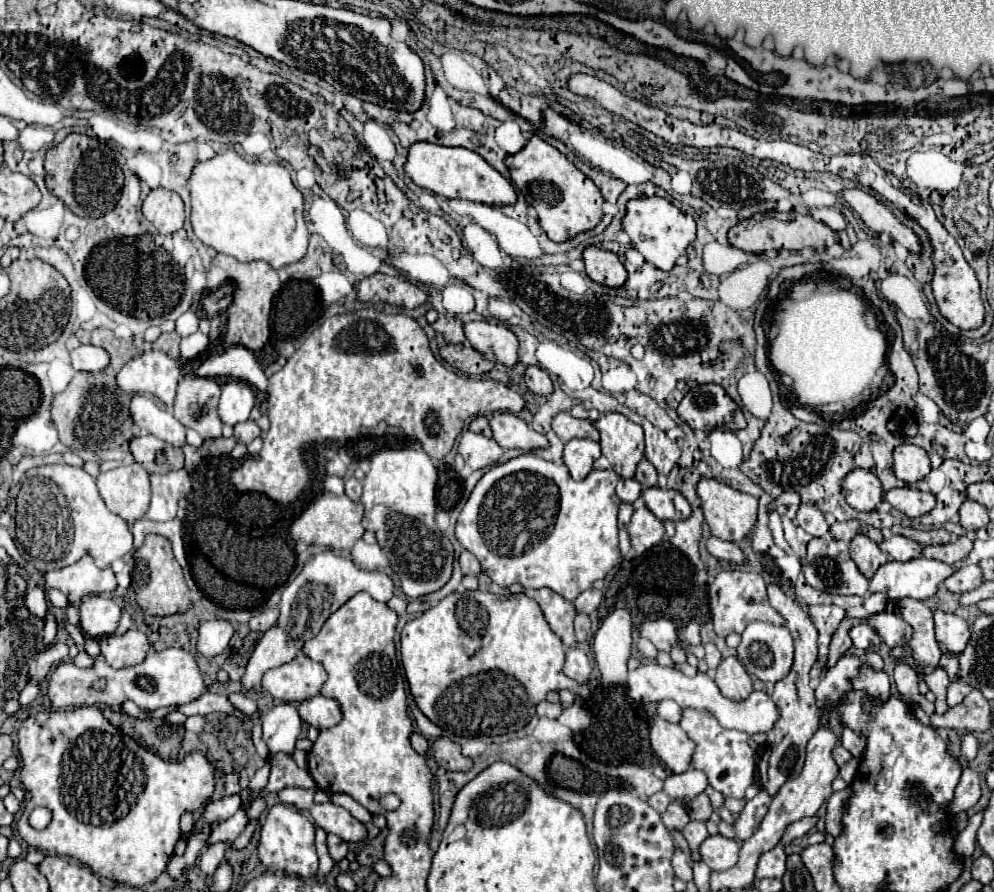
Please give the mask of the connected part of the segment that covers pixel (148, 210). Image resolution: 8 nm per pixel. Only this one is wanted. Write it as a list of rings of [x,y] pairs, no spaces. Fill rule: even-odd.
[[[157,188],[151,190],[149,196],[143,202],[143,214],[149,222],[153,222],[153,226],[159,230],[159,234],[173,234],[177,230],[183,228],[185,222],[185,214],[183,214],[183,200],[179,198],[179,194],[165,190],[165,188]]]

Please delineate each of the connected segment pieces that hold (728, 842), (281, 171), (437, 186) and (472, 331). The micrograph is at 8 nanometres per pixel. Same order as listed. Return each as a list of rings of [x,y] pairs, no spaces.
[[[715,834],[701,842],[699,854],[711,870],[729,870],[739,858],[739,844],[731,838],[725,838],[723,834]]]
[[[235,150],[219,152],[207,162],[199,162],[191,174],[191,224],[197,238],[217,252],[235,256],[241,262],[265,260],[275,270],[299,262],[307,254],[309,232],[303,218],[303,194],[293,186],[289,170],[281,164],[247,162]]]
[[[415,142],[409,146],[405,174],[421,188],[445,198],[465,198],[481,204],[507,206],[517,200],[517,194],[507,178],[489,166],[477,152],[455,146],[441,146],[431,142]]]
[[[487,320],[469,322],[465,324],[465,336],[477,352],[485,356],[493,356],[497,362],[509,368],[513,368],[519,362],[517,356],[519,340],[505,324],[487,322]]]

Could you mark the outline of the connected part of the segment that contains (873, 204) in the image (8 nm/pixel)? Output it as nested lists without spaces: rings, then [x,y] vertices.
[[[845,190],[843,194],[845,202],[859,214],[859,218],[877,234],[887,234],[899,244],[903,244],[909,252],[919,252],[921,244],[917,234],[903,226],[891,210],[887,210],[875,196],[863,192],[863,190]]]

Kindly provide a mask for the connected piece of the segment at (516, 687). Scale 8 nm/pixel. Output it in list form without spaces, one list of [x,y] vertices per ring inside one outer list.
[[[473,590],[473,592],[463,592],[463,594],[451,594],[447,598],[443,598],[437,606],[429,608],[427,612],[423,612],[419,618],[411,620],[405,624],[403,632],[401,632],[401,660],[403,660],[403,668],[405,668],[405,676],[409,682],[409,690],[415,698],[417,708],[433,722],[437,724],[441,730],[445,730],[449,736],[499,736],[499,734],[509,734],[509,732],[517,732],[521,730],[525,724],[529,724],[529,720],[535,716],[535,706],[545,700],[547,692],[555,690],[573,690],[573,694],[577,694],[581,700],[585,700],[591,692],[589,686],[585,684],[577,684],[571,678],[567,678],[563,674],[563,664],[565,664],[565,644],[561,642],[561,638],[557,638],[557,634],[553,634],[553,630],[549,628],[549,624],[545,622],[541,608],[537,606],[537,602],[533,602],[531,598],[527,598],[525,594],[517,594],[517,596],[499,596],[499,594],[491,594],[491,592],[481,592],[481,590]]]

